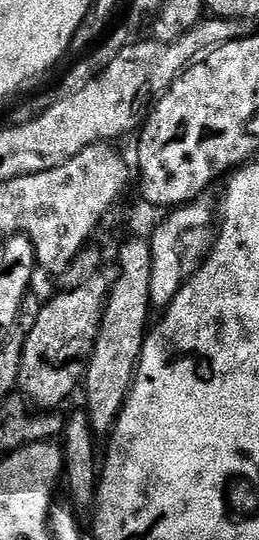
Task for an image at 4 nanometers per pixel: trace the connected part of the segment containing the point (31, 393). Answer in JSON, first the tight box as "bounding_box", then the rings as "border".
{"bounding_box":[18,275,111,413],"border":[[[94,275],[72,291],[60,290],[59,295],[40,306],[37,325],[27,332],[21,357],[18,390],[28,404],[51,413],[59,409],[75,390],[80,390],[107,304],[107,294],[111,292],[111,283],[105,275]]]}

